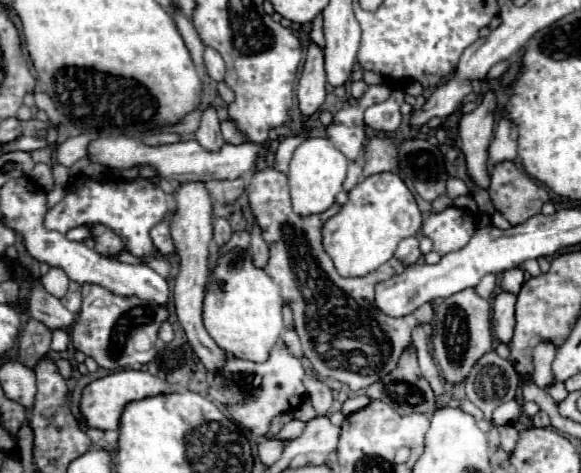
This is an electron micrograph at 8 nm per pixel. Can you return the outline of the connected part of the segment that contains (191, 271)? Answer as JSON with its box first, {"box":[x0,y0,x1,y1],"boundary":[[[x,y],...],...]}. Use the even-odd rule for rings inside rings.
{"box":[171,182,227,374],"boundary":[[[185,182],[181,184],[175,194],[173,194],[173,202],[175,202],[175,218],[171,222],[173,228],[173,240],[175,240],[175,248],[179,254],[179,274],[175,278],[175,286],[173,286],[173,302],[175,302],[175,310],[179,316],[179,322],[187,334],[187,340],[191,344],[191,348],[195,350],[195,354],[201,358],[203,366],[207,368],[209,374],[217,374],[223,364],[227,362],[227,354],[213,342],[213,338],[207,334],[205,326],[203,326],[203,298],[205,298],[205,288],[207,288],[207,280],[209,280],[209,244],[213,240],[213,206],[211,206],[211,196],[205,188],[203,182]]]}

